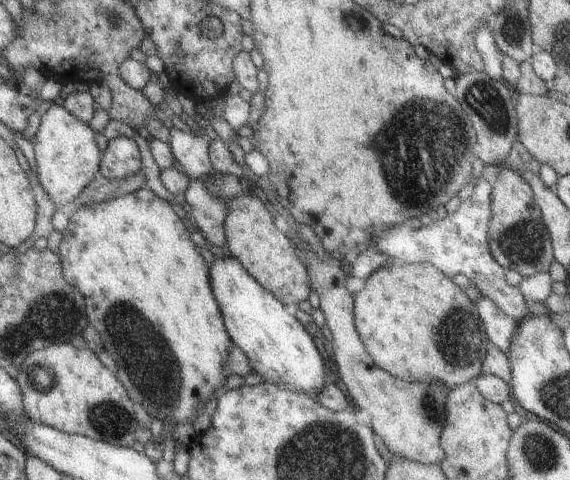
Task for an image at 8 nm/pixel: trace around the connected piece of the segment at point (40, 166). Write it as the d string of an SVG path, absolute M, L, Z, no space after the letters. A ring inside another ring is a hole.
M59 101L49 103L43 108L39 128L31 141L37 164L35 177L58 210L65 209L69 202L96 179L97 172L100 172L101 150L97 146L96 135L89 123L85 124L71 116Z

